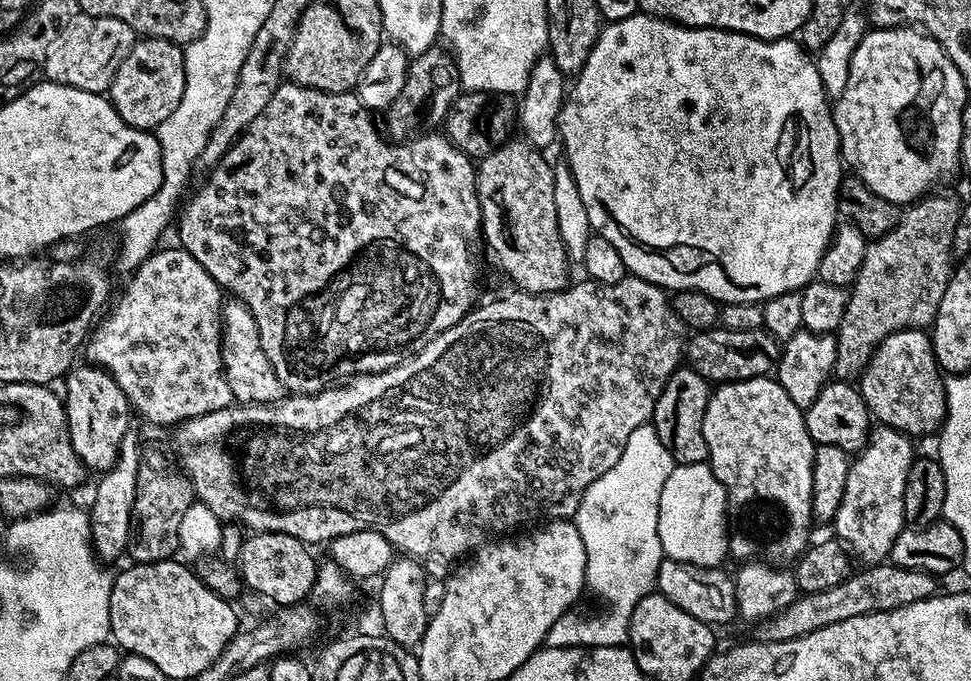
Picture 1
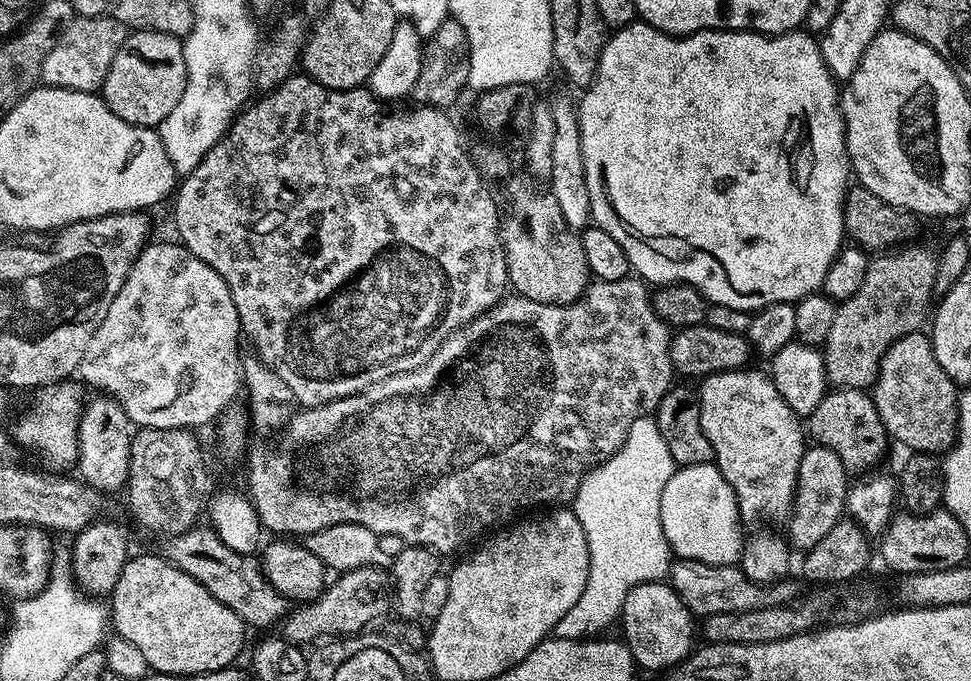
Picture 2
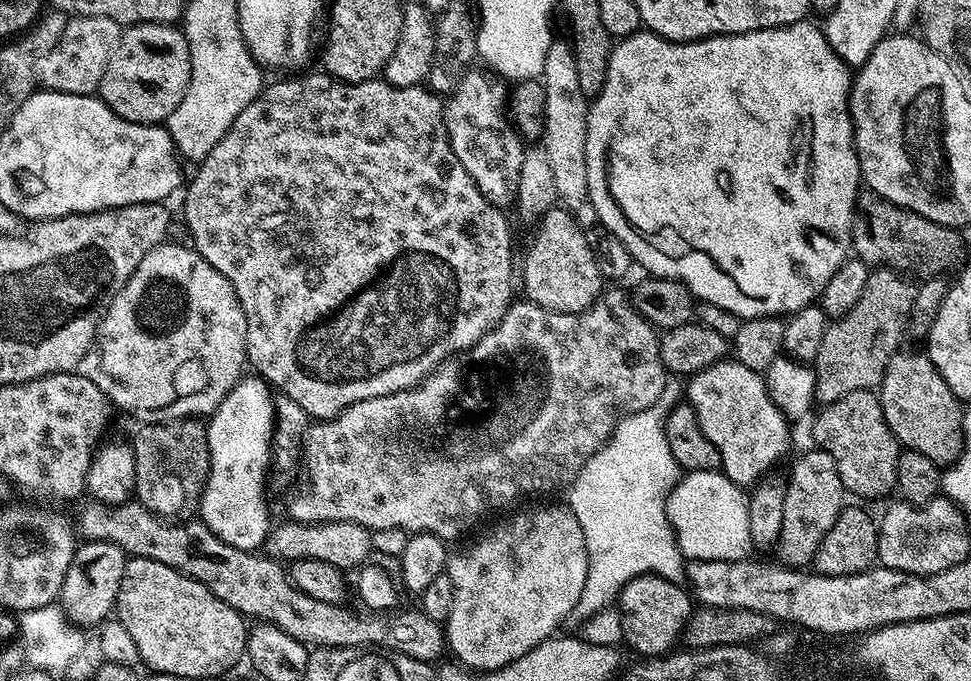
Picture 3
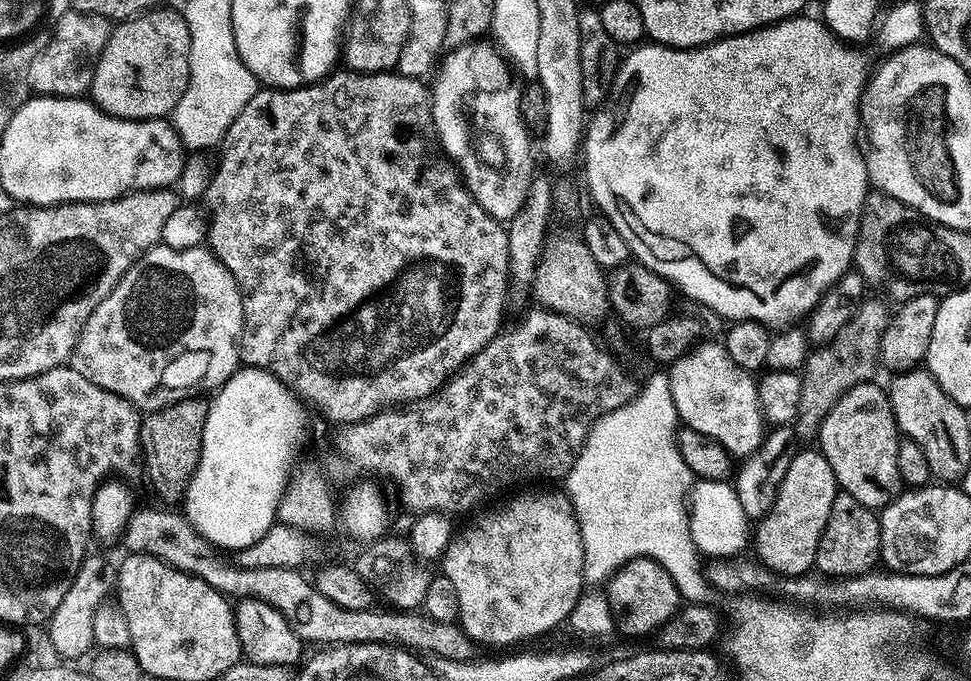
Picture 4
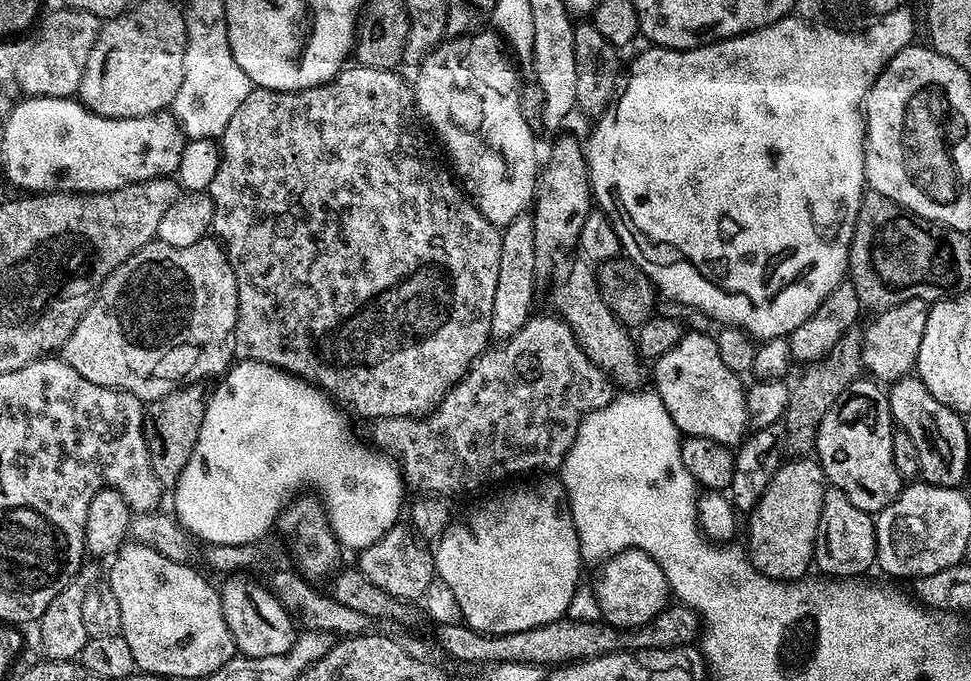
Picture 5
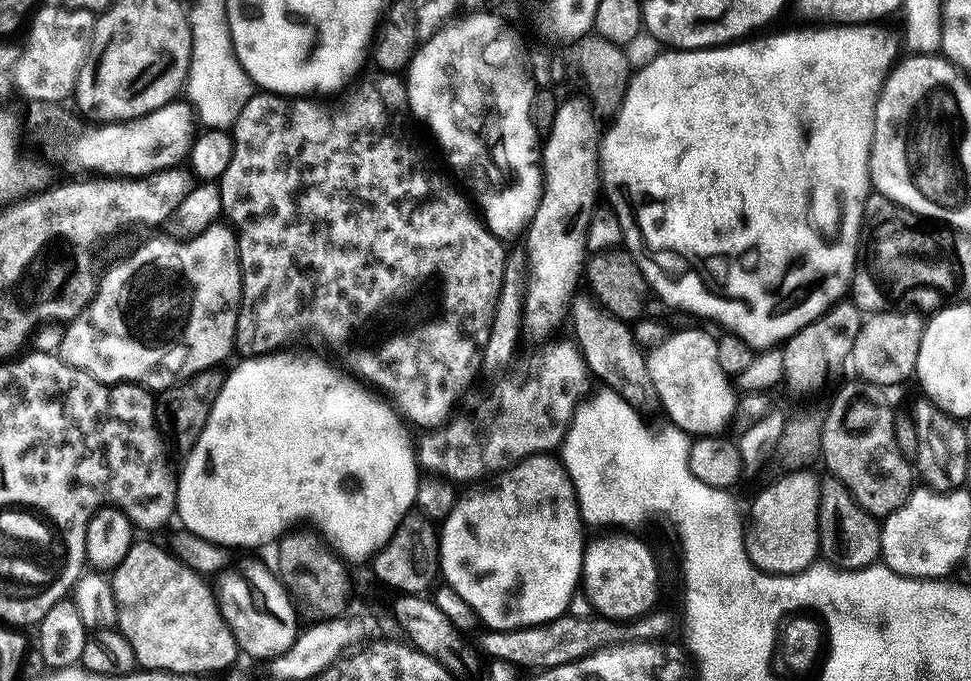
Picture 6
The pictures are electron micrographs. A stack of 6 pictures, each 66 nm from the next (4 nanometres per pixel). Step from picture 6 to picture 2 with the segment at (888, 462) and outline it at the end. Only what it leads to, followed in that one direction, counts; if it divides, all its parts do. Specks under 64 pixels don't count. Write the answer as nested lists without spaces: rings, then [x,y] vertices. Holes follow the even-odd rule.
[[[858,388],[825,391],[822,402],[818,402],[812,415],[807,417],[806,428],[811,439],[813,436],[817,445],[834,450],[834,454],[838,454],[844,467],[852,474],[864,474],[875,469],[872,467],[883,458],[884,451],[890,445],[888,431],[884,428],[882,418],[878,418],[871,395]]]

